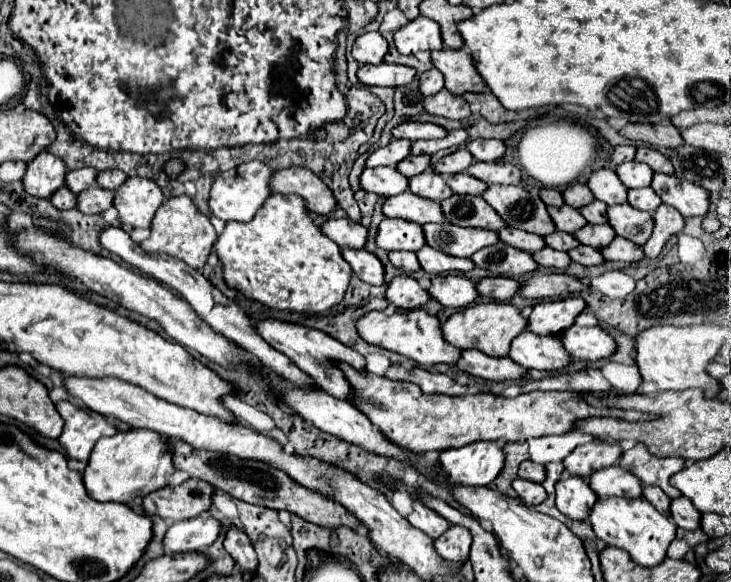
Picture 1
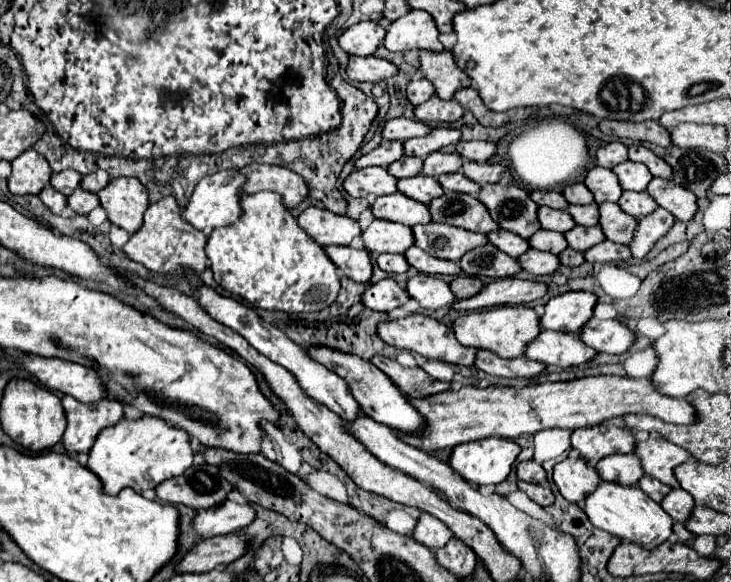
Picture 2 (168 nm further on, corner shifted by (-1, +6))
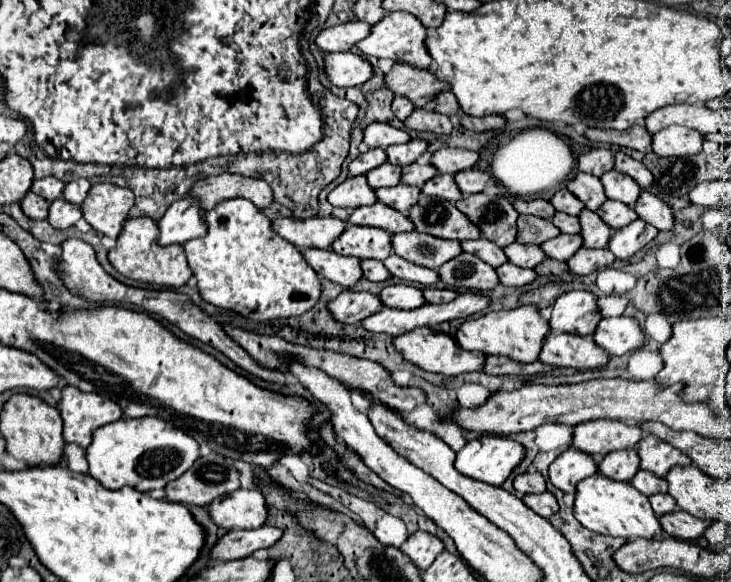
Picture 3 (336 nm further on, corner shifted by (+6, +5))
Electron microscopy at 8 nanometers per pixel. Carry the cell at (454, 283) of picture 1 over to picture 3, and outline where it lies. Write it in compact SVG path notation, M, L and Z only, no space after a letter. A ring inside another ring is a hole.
M393 284L381 290L381 300L389 308L401 308L401 310L415 310L425 304L423 290L409 286L409 284Z

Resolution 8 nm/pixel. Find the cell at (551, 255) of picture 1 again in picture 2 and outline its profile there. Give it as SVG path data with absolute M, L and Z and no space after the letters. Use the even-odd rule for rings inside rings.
M528 249L528 253L520 255L518 263L520 263L520 267L524 271L528 271L530 275L536 275L536 277L552 275L560 267L560 261L558 261L556 255L544 253L544 251L536 251L536 249Z

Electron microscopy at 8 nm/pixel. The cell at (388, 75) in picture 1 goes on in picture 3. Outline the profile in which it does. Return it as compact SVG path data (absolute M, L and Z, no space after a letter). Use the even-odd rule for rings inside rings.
M353 52L325 54L325 72L335 86L361 86L373 76L373 66Z

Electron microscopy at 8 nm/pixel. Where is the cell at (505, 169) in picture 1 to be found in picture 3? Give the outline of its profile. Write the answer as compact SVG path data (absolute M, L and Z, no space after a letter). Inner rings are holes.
M471 168L471 170L457 172L455 182L463 194L475 194L475 192L483 192L489 184L493 184L493 178L489 172Z

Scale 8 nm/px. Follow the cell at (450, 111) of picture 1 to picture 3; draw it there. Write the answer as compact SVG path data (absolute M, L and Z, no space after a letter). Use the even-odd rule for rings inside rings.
M415 108L411 116L405 120L405 126L413 130L435 132L435 134L449 134L453 128L449 116L437 114L435 110L429 110L429 108Z

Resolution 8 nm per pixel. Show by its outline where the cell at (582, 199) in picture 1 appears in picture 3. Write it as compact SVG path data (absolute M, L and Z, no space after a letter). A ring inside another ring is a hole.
M561 188L561 190L551 198L551 204L555 206L555 210L567 212L567 214L571 214L571 216L577 216L577 214L585 208L585 204L583 204L577 196L573 196L567 188Z

